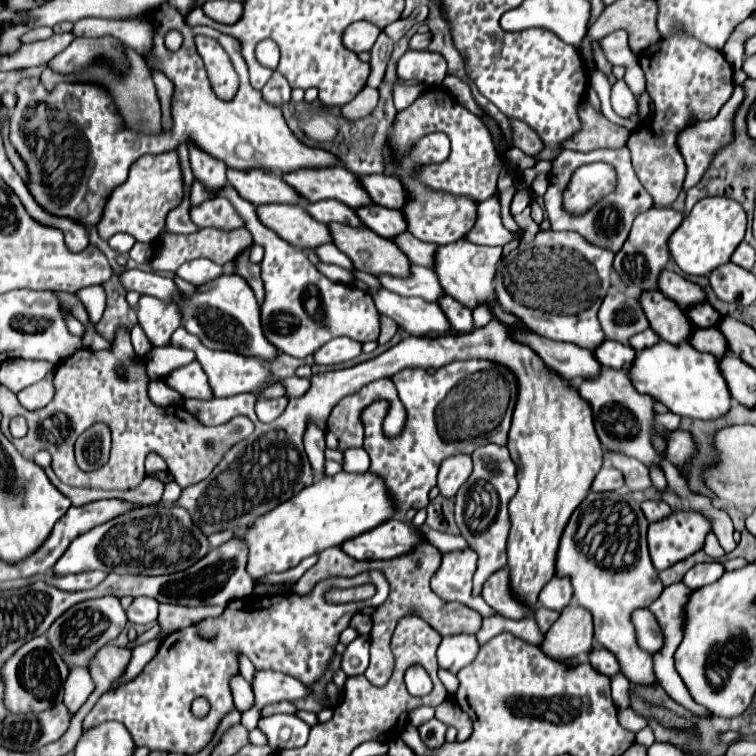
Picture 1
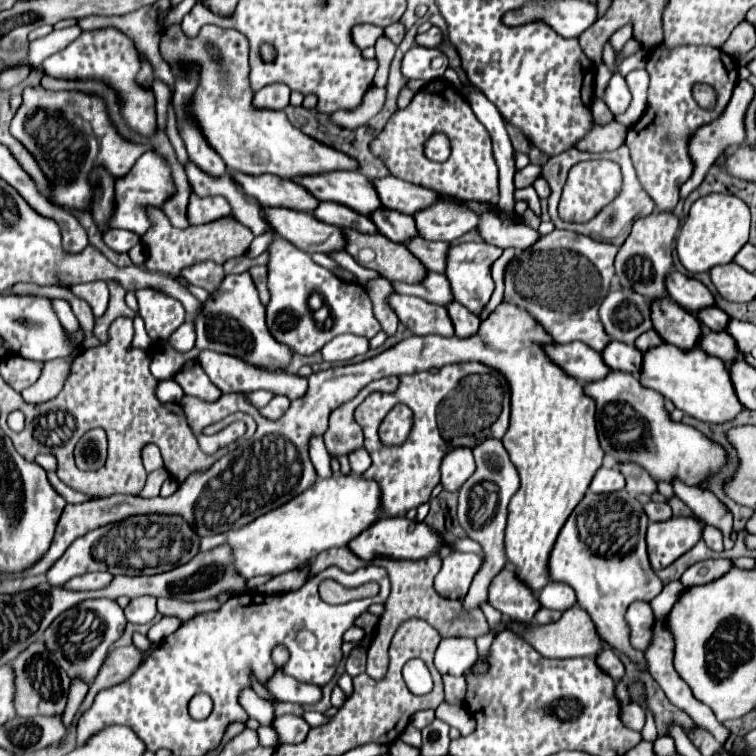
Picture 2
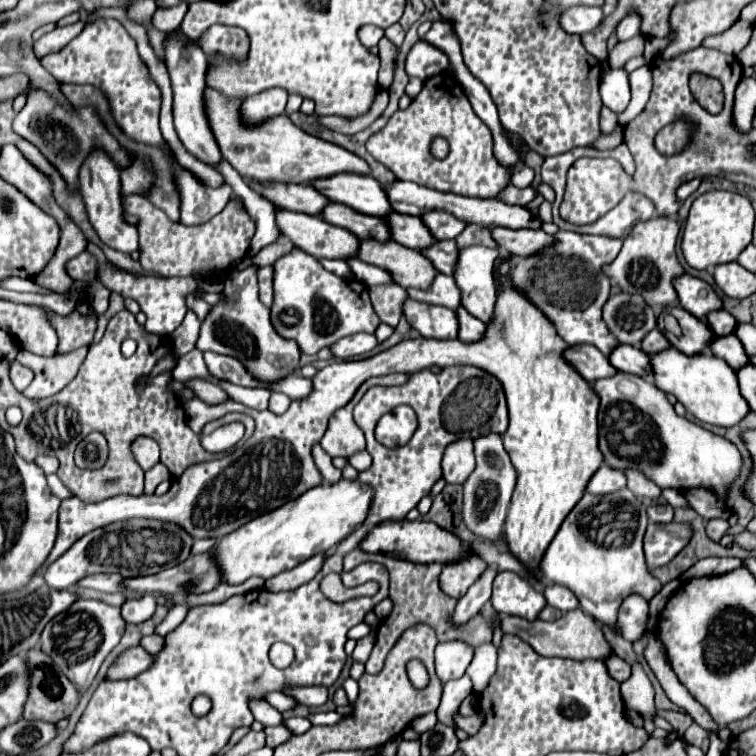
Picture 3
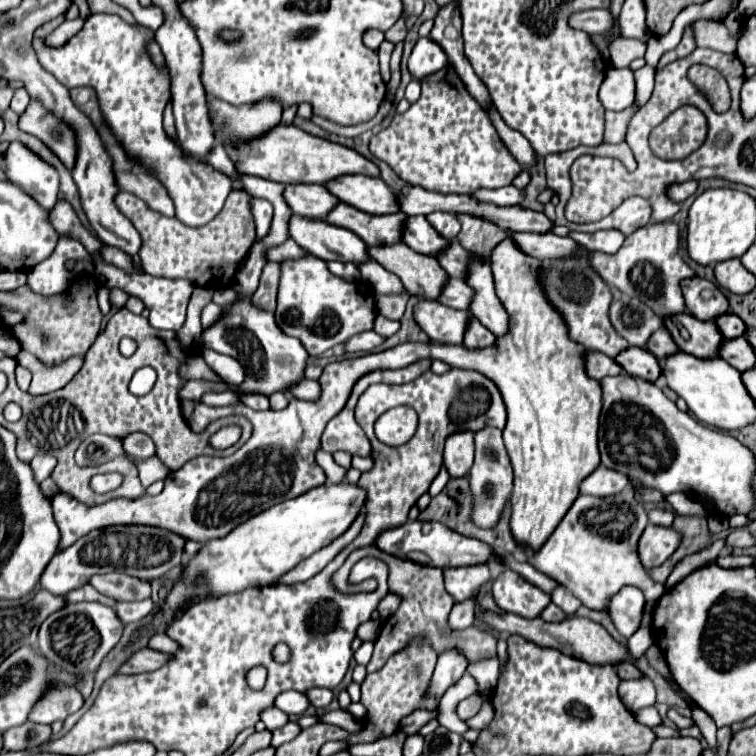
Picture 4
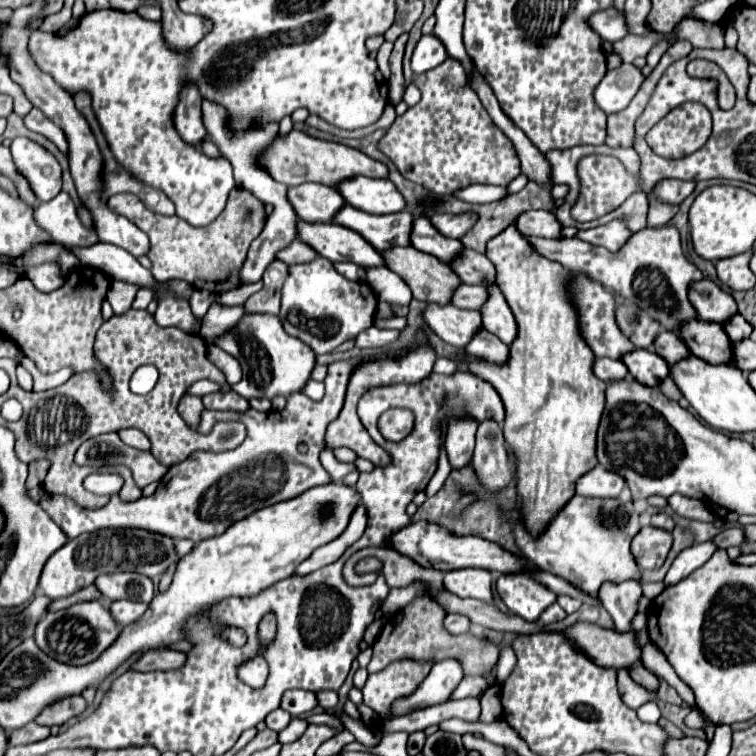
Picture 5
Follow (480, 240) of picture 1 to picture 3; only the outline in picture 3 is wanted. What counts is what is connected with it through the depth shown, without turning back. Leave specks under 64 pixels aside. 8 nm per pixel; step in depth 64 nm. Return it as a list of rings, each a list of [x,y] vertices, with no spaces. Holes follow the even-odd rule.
[[[492,228],[494,240],[508,252],[518,256],[534,256],[544,248],[556,244],[556,238],[544,230],[510,230],[510,228]]]

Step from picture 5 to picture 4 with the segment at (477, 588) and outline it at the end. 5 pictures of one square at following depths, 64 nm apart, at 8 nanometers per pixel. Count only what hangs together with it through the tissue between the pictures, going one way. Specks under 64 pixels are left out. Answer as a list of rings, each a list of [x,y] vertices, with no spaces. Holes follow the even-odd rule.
[[[486,564],[464,566],[464,568],[444,568],[446,590],[454,598],[478,596],[480,588],[490,580],[490,570]]]

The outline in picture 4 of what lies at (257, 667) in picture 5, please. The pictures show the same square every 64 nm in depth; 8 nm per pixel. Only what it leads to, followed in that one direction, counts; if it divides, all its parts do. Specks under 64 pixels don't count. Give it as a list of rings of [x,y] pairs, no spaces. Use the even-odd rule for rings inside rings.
[[[250,668],[246,672],[246,680],[250,688],[262,688],[266,682],[266,668]]]

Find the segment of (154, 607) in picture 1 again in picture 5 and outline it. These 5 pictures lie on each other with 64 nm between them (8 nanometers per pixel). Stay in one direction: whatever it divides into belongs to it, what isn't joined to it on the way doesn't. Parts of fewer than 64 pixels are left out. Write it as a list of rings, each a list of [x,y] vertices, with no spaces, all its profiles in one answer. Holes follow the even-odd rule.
[[[118,600],[118,602],[112,602],[110,604],[110,612],[114,616],[114,620],[122,626],[128,626],[132,622],[136,622],[144,610],[148,608],[148,604],[142,604],[142,602],[130,602],[130,600]]]

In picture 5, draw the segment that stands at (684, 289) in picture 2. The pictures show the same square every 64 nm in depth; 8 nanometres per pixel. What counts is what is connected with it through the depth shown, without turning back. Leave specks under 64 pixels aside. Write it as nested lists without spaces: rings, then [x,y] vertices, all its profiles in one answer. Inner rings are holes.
[[[700,280],[690,286],[690,302],[694,304],[698,318],[706,322],[726,324],[736,312],[736,300],[712,280]]]

